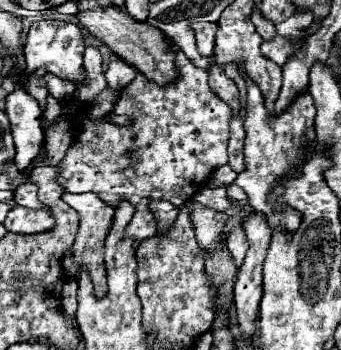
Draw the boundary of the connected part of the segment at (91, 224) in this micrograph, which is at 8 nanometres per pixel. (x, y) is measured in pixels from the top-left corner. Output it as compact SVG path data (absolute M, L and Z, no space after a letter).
M64 191L62 199L78 211L80 215L80 229L76 235L76 241L72 245L74 251L74 259L80 263L80 269L86 269L90 273L90 279L94 283L96 295L104 295L106 293L106 267L104 267L104 241L106 235L110 231L112 225L112 217L114 217L114 207L110 207L106 201L102 201L96 193L88 191L88 193L70 193Z

